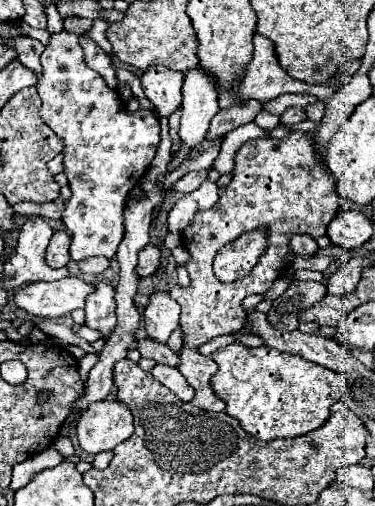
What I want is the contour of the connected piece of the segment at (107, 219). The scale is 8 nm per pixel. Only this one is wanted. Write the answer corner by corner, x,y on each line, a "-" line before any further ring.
51,33
41,55
41,67
37,93
43,105
39,115
65,143
63,173
69,179
71,199
65,205
63,223
71,231
71,259
99,255
111,261
125,235
123,211
127,197
147,173
161,141
159,119
155,111
147,109
129,113
119,93
87,67
73,33

